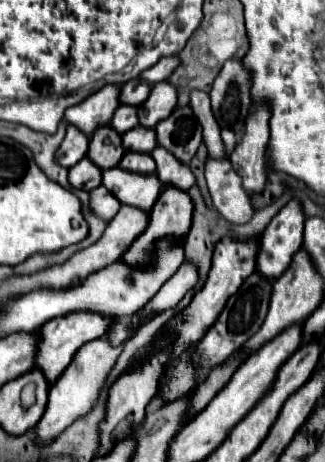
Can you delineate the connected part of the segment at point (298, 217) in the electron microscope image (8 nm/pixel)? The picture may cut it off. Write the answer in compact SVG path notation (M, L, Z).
M291 200L263 230L259 236L259 248L255 258L255 268L261 278L275 282L287 266L293 262L293 256L303 242L303 224L305 216L297 200Z

